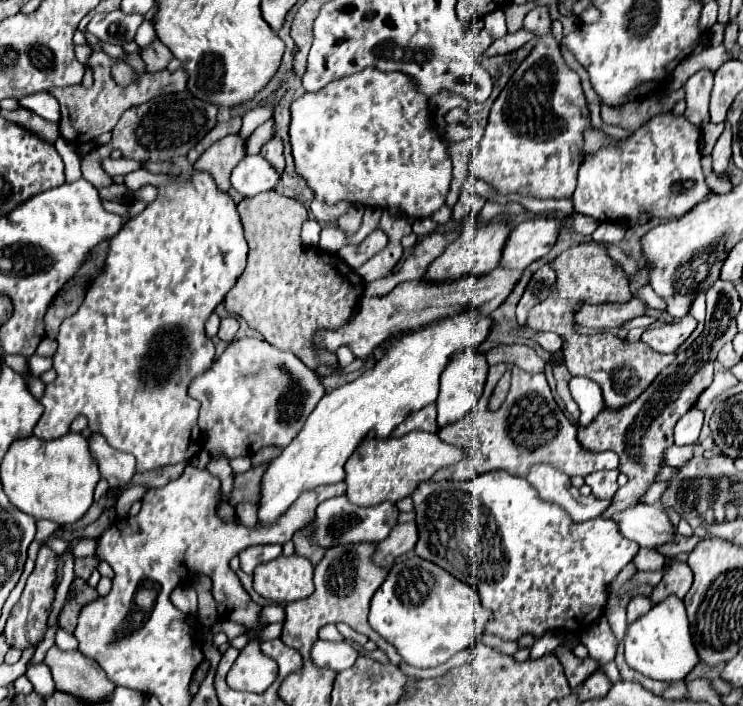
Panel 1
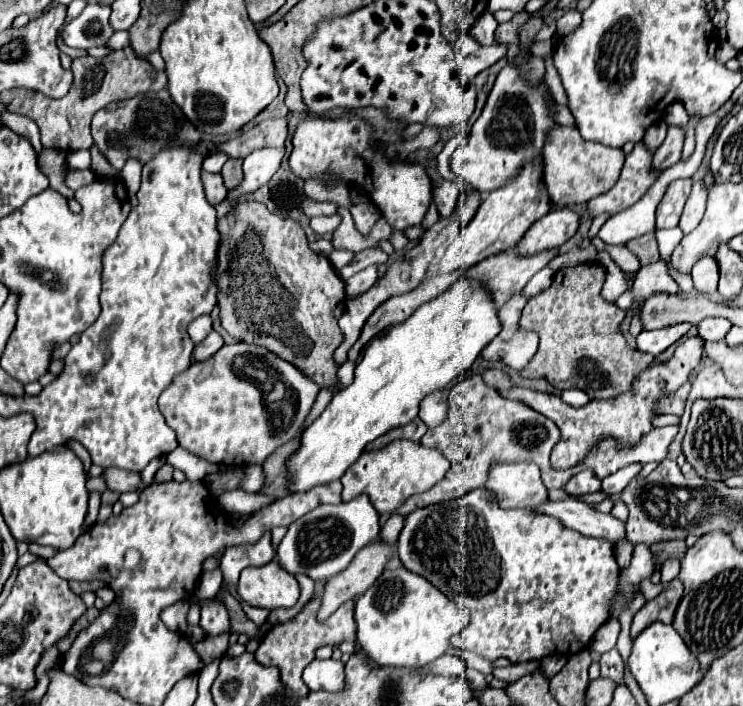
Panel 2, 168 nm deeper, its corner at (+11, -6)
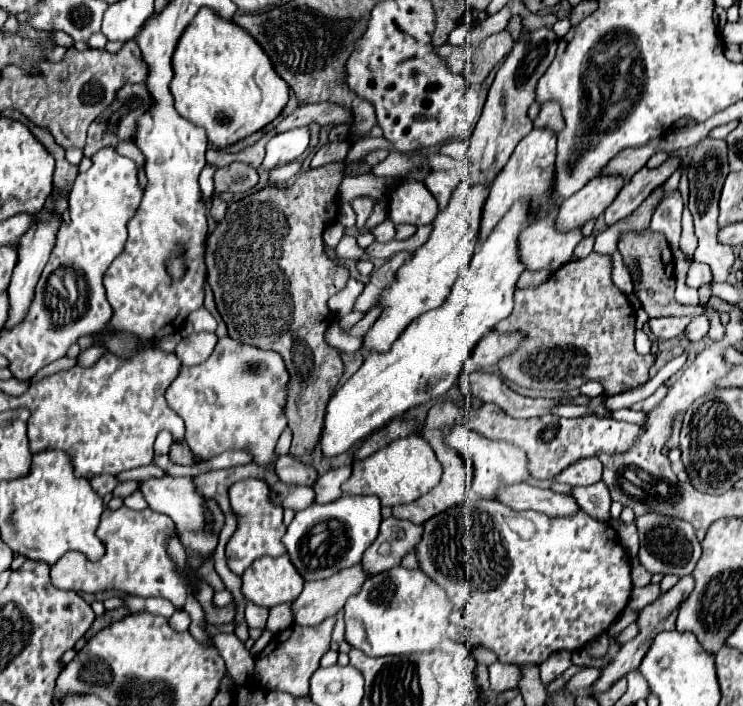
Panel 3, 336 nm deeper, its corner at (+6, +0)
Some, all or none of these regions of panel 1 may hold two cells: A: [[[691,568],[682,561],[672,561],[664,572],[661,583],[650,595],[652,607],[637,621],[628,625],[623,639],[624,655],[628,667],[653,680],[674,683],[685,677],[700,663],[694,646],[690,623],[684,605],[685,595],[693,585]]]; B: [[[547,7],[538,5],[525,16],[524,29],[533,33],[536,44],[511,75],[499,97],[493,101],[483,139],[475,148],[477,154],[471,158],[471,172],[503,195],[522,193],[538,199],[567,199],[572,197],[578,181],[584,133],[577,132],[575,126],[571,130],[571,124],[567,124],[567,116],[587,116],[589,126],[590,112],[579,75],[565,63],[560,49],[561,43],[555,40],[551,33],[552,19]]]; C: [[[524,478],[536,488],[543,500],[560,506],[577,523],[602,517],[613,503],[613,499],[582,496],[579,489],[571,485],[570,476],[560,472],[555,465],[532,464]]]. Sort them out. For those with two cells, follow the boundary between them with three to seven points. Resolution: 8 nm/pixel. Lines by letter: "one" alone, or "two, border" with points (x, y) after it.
A: two, border (683, 600), (671, 594), (652, 605)
B: one
C: one

